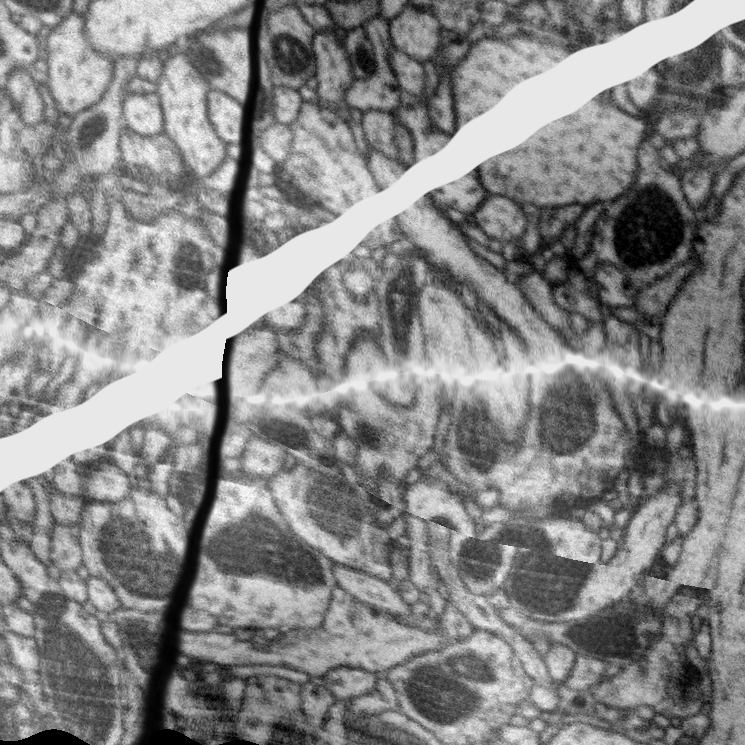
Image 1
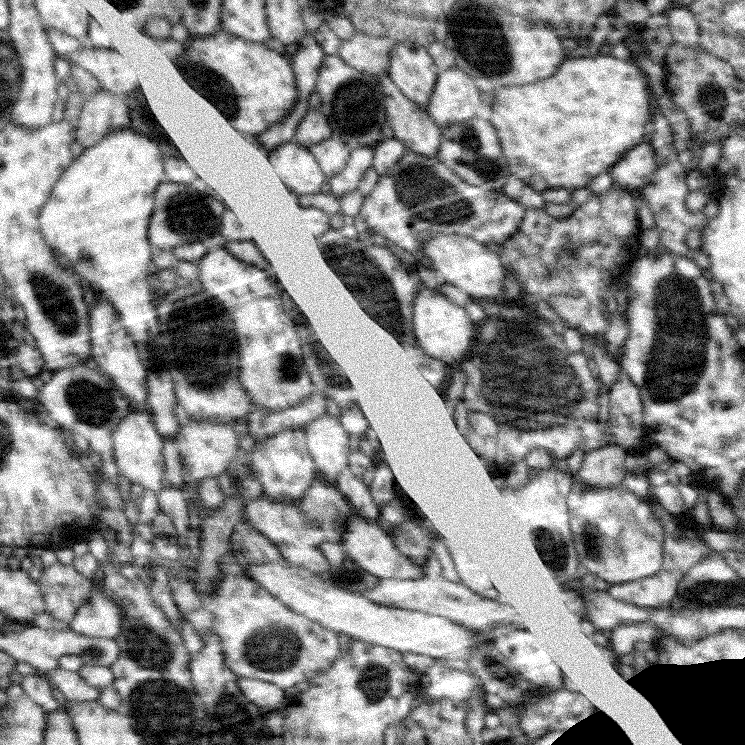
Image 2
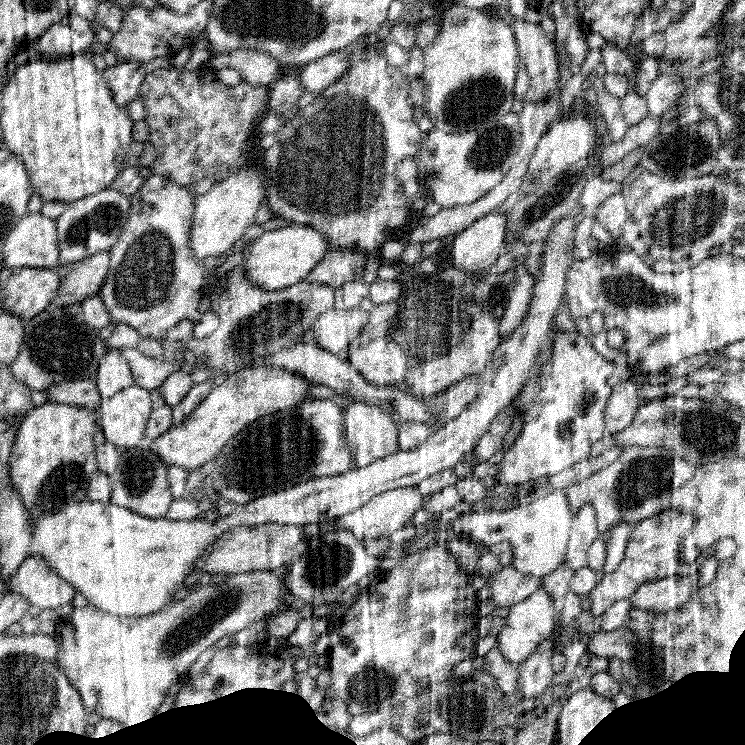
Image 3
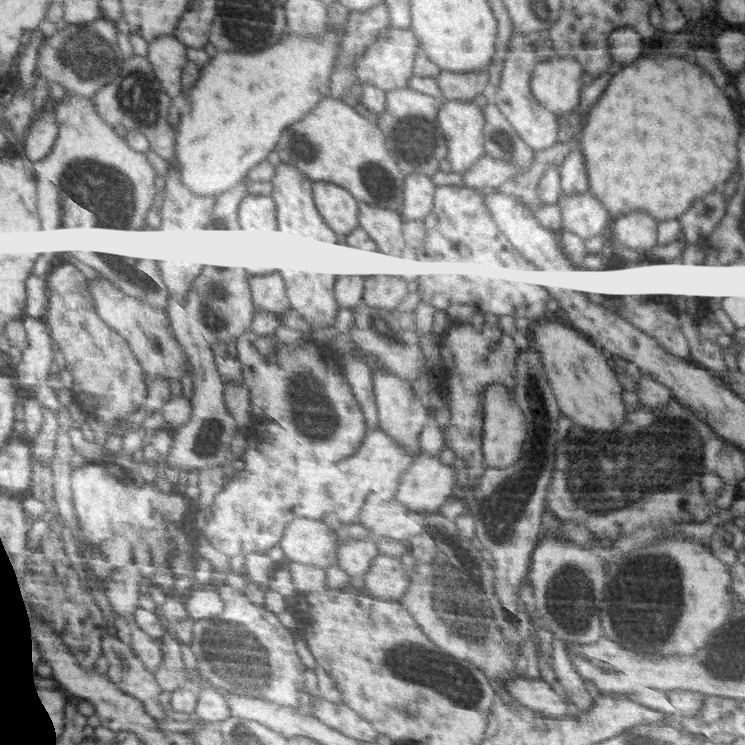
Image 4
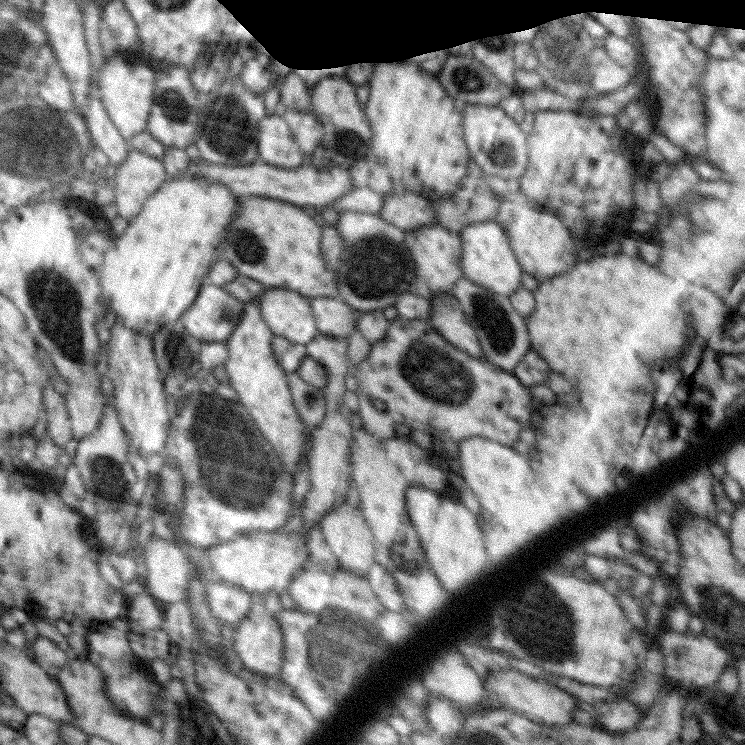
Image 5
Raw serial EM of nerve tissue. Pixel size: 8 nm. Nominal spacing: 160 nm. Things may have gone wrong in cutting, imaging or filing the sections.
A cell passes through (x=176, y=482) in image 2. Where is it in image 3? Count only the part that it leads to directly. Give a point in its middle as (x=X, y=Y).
(x=372, y=434)

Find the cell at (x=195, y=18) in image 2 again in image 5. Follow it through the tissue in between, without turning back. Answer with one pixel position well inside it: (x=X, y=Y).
(x=230, y=117)

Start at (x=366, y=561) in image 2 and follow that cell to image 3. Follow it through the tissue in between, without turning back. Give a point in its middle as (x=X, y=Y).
(x=475, y=249)

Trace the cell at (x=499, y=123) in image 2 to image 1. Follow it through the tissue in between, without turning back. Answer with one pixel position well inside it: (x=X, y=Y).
(x=550, y=144)

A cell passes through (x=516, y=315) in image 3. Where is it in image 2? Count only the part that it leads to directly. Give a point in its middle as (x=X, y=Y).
(x=435, y=594)

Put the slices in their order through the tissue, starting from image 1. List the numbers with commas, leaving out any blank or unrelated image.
1, 4, 5, 3, 2

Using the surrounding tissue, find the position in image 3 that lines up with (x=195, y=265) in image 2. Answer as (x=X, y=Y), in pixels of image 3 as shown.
(x=192, y=468)

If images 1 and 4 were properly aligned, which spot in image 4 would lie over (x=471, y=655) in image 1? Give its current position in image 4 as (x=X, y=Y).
(x=620, y=732)

